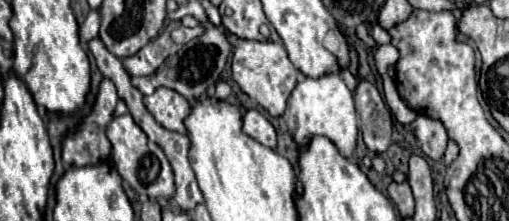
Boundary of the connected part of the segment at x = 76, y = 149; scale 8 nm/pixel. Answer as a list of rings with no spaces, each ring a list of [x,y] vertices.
[[[104,78],[96,104],[88,118],[80,124],[78,132],[70,134],[62,142],[64,166],[96,166],[108,160],[112,154],[112,144],[106,138],[106,126],[114,118],[114,108],[118,102],[116,86]]]

